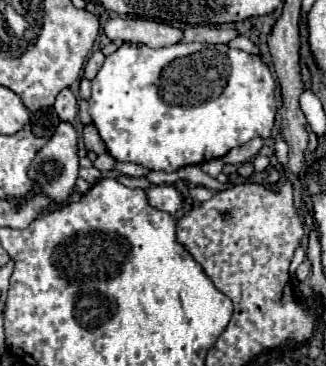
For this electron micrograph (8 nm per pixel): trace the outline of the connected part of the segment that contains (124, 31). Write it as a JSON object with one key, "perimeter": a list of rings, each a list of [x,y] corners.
{"perimeter":[[[112,18],[106,22],[104,32],[114,42],[138,42],[150,48],[164,48],[182,40],[180,28],[144,18]]]}

